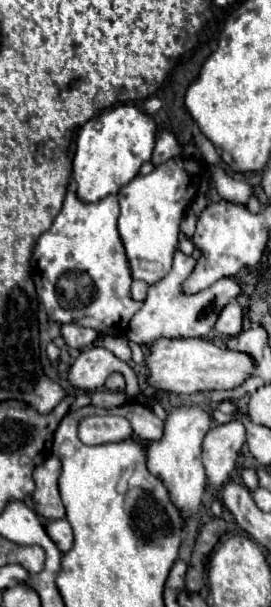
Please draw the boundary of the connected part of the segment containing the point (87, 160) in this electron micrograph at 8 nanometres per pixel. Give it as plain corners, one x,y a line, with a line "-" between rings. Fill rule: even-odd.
120,104
88,120
76,140
74,180
78,184
78,198
84,202
98,202
108,194
116,194
126,182
130,182
140,166
150,160
156,130
158,126
154,118
132,104

